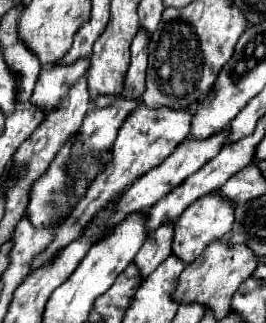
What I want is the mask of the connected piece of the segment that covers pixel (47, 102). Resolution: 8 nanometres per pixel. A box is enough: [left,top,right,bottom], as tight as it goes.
[30,57,90,113]

